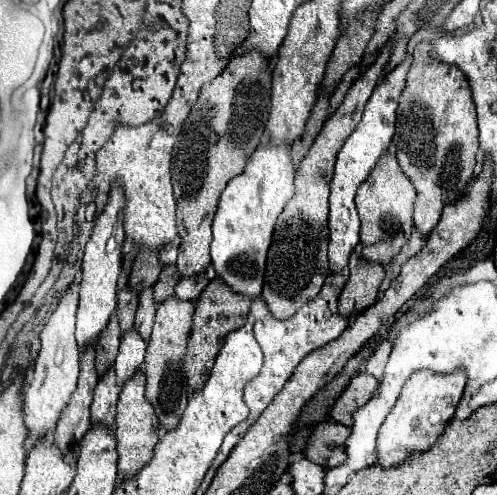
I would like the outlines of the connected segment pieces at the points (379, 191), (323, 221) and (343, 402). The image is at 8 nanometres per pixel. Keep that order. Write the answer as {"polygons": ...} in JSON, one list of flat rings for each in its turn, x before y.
{"polygons":[[[386,151,380,157,376,169,372,169,368,179,360,185,356,193,356,207,362,221,360,245,364,259,376,261,378,265,388,265,398,255,398,251,406,245,406,241,412,235,414,201,416,201,416,191,412,183,400,171,396,157]],[[386,45,378,59,366,69,364,75,360,75,354,85,348,89,342,105,336,109,336,113,324,123,320,135,316,137,314,145,310,147,308,155,302,159,294,187,296,193,292,201,288,201,286,209,278,217,274,239,268,253,268,265,266,265,266,277,264,277,264,289,262,297,270,309,270,313,276,319,288,319,296,309,312,301,328,275,328,197,330,197,330,181,334,175,334,163,340,147,344,141,354,133,356,125,362,119,364,105,368,97,372,95,372,89,376,87,382,69,390,57,390,45]],[[358,373,350,385,344,389,344,393,338,397,334,407,330,409,330,415,342,423,342,425,352,425,352,413,360,407,366,405,368,399,372,399,372,393,378,389,378,379,374,379,368,373]]]}

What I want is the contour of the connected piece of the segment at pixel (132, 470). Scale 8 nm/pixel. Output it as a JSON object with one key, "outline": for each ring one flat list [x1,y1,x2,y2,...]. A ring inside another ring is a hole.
{"outline":[[138,371,120,391,118,399,118,413,116,413,116,439,118,439,118,473,122,479,134,477,144,465,148,465,154,447,158,443,158,417,152,409,152,405,144,397,144,383,146,377,142,371]]}

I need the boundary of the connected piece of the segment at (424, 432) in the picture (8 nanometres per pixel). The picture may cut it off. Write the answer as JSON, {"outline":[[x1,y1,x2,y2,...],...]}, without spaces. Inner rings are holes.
{"outline":[[416,371,404,385,398,403,394,405,392,413,380,427,378,441,376,441,376,463,382,469,392,469,416,453,428,451,444,433,444,425,452,421,456,405,462,397,464,389,464,373,458,371,454,375,436,375,430,371]]}

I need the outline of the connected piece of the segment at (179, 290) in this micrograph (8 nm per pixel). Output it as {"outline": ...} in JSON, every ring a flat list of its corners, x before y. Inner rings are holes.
{"outline":[[202,273,202,275,194,275,194,277,186,277,182,279,178,285,176,285,176,299,180,301,198,301,198,297,202,295,202,291,206,289,208,285,208,277]]}

